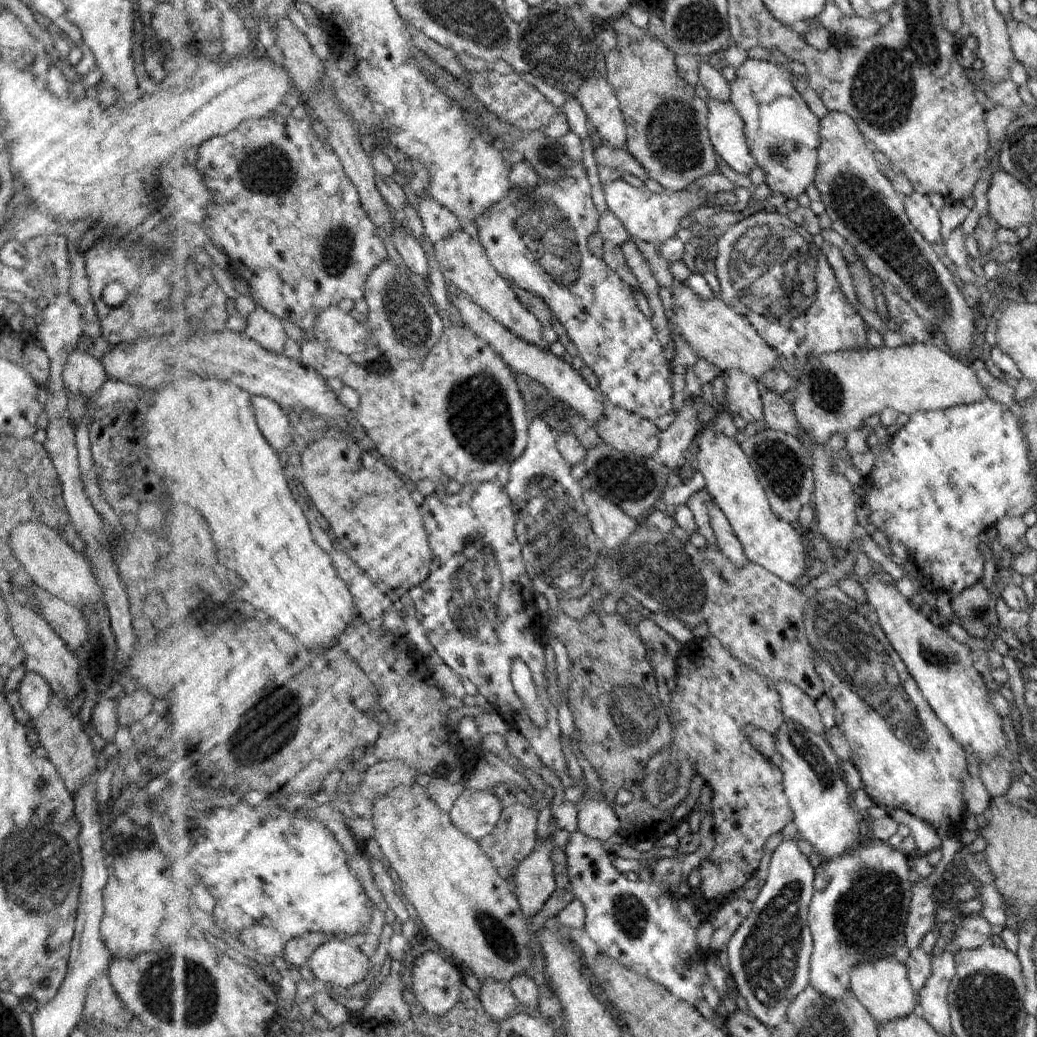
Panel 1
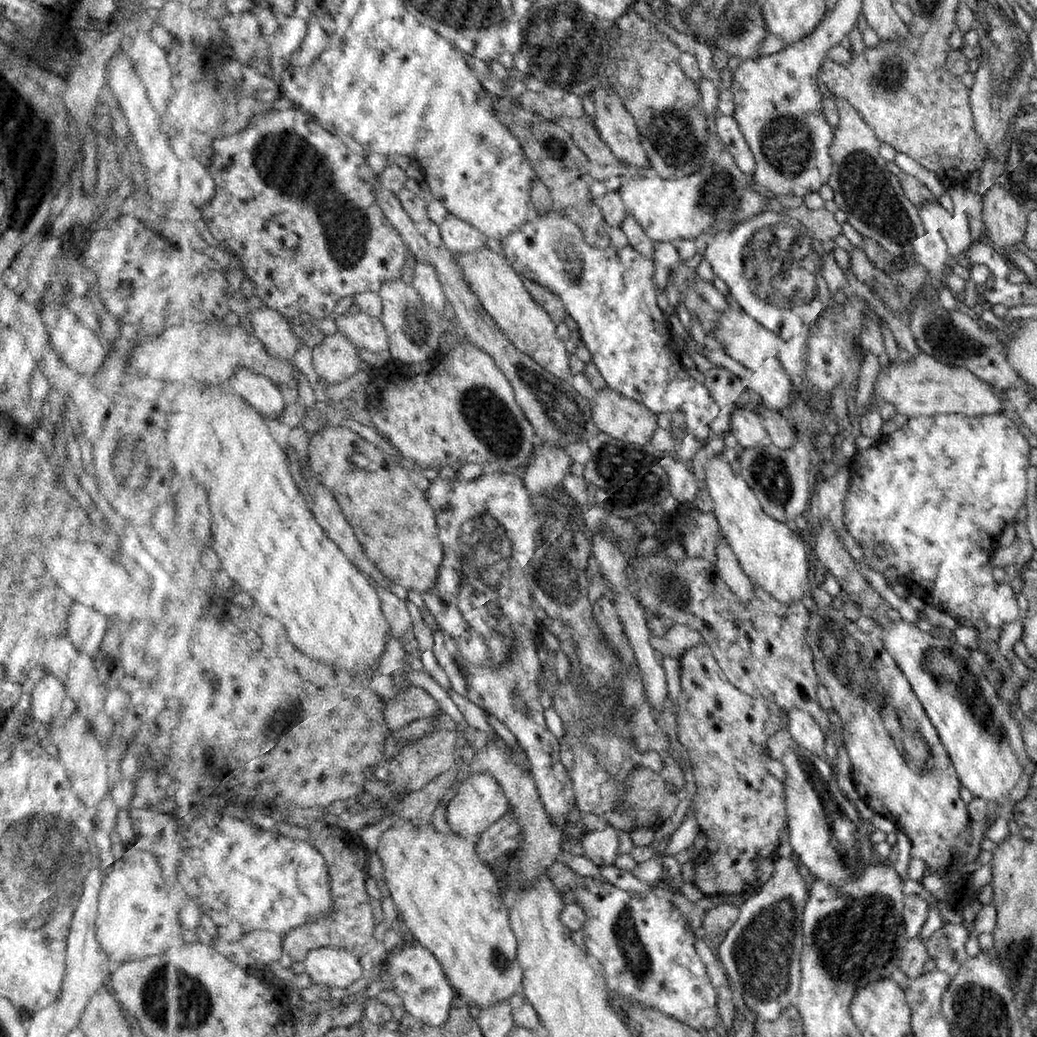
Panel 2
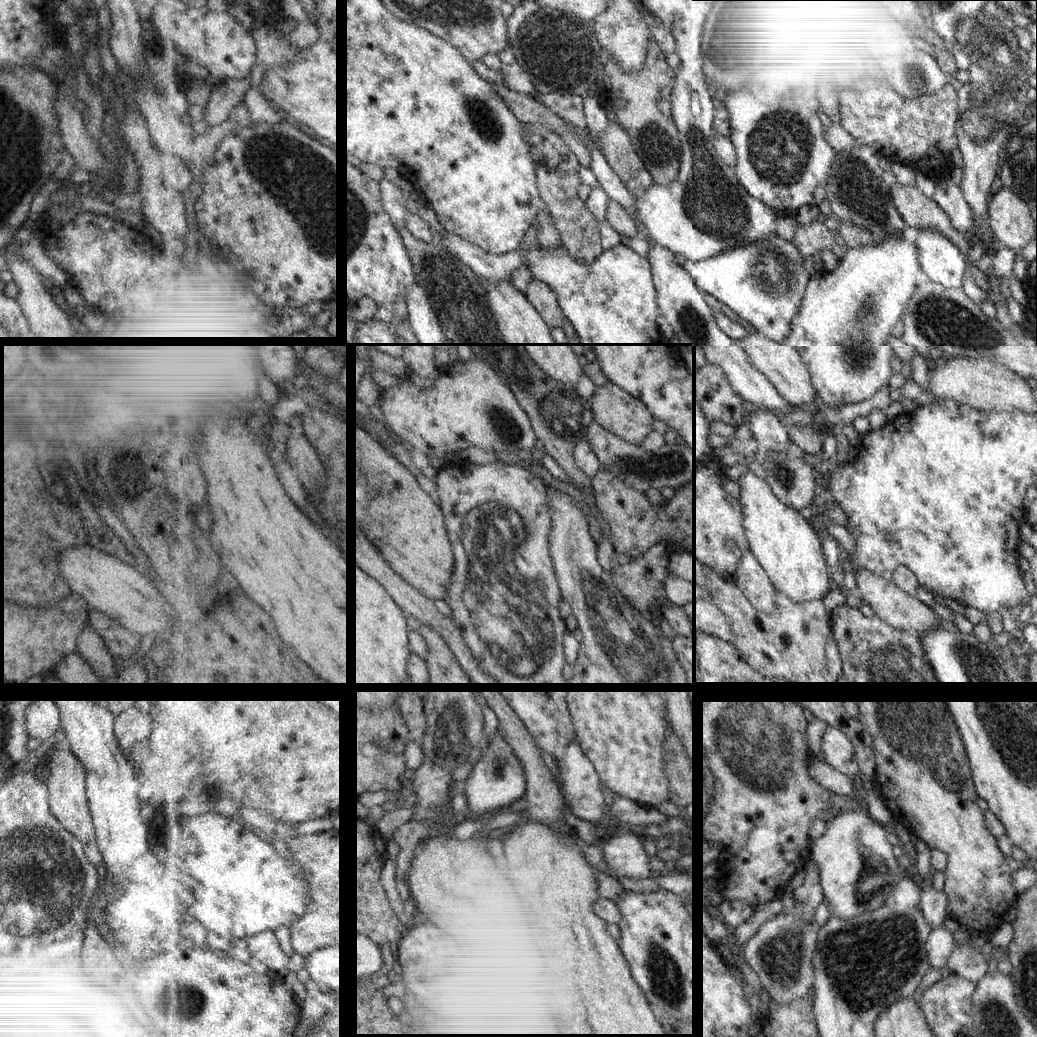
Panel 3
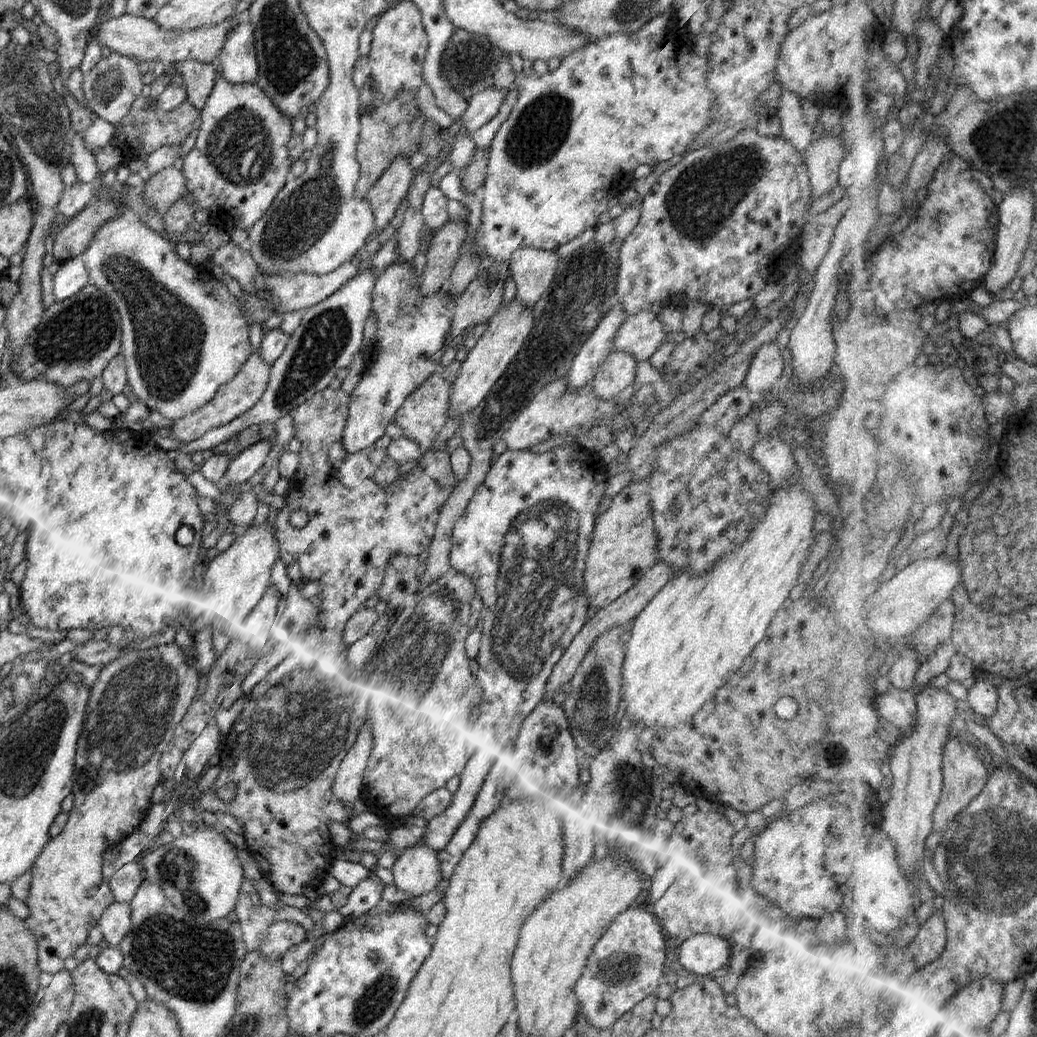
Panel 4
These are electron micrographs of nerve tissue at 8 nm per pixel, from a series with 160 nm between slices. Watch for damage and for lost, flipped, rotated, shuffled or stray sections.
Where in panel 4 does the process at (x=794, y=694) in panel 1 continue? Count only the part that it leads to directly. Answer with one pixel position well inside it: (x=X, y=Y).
(x=208, y=743)

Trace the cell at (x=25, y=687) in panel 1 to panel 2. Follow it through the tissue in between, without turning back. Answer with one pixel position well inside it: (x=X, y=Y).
(x=46, y=696)

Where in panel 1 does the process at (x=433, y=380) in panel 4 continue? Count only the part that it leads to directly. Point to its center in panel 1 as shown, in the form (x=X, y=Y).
(x=618, y=428)

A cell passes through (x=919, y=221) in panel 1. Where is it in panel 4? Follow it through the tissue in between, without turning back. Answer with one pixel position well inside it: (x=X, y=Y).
(x=72, y=279)

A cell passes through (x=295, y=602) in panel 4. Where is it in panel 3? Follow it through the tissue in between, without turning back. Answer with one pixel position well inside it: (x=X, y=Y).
(x=702, y=616)

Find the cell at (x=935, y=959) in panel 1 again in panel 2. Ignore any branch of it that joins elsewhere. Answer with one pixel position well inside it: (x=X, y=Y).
(x=923, y=996)

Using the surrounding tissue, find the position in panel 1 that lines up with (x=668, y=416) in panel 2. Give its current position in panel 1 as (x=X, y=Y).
(x=661, y=422)

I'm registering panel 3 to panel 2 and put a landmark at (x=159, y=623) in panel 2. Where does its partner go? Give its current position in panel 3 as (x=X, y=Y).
(x=156, y=620)

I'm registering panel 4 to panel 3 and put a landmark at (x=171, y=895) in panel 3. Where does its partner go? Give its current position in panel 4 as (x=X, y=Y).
(x=858, y=876)

